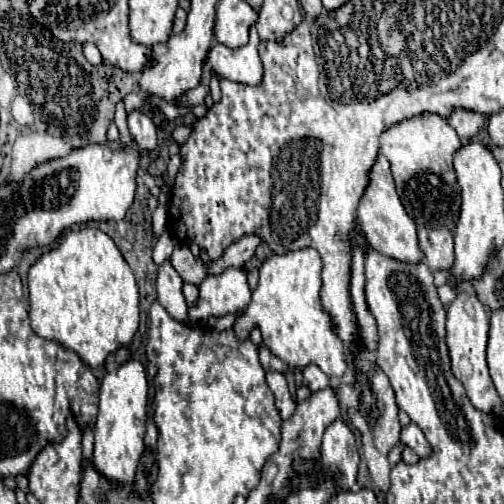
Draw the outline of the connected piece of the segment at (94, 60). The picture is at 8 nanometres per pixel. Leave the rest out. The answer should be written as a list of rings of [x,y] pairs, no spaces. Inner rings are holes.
[[[90,42],[84,44],[84,56],[86,56],[86,60],[88,60],[92,66],[100,66],[100,64],[102,64],[102,56],[100,56],[98,48],[96,48],[94,44],[90,44]]]

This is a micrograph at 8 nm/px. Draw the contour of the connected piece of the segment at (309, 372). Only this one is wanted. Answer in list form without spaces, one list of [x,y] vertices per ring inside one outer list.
[[[314,364],[306,366],[304,368],[304,386],[308,386],[312,392],[318,392],[318,390],[324,390],[330,386],[330,378]]]

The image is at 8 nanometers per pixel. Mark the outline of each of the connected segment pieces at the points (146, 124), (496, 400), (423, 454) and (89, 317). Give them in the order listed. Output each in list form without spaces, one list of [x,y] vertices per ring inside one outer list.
[[[138,110],[132,112],[128,116],[128,128],[142,152],[152,152],[158,148],[158,128],[154,126],[154,120],[150,114],[144,114]]]
[[[462,288],[454,302],[448,306],[448,320],[446,320],[446,342],[452,358],[452,372],[454,376],[464,384],[466,394],[474,408],[486,412],[486,414],[500,414],[500,396],[494,388],[494,382],[488,374],[486,366],[486,344],[488,344],[488,312],[484,310],[482,302],[476,298],[472,288]]]
[[[410,424],[406,428],[402,428],[402,438],[400,438],[406,446],[410,446],[420,458],[428,458],[432,454],[432,446],[430,442],[426,440],[424,432],[416,426],[416,424]]]
[[[98,228],[72,230],[62,238],[62,242],[56,248],[42,254],[38,262],[30,268],[28,290],[30,290],[28,316],[32,330],[40,338],[58,340],[68,350],[74,350],[82,358],[82,362],[90,368],[102,366],[112,352],[116,352],[118,348],[126,348],[138,330],[140,302],[136,279],[126,260],[122,258],[120,250],[112,242],[112,238]]]

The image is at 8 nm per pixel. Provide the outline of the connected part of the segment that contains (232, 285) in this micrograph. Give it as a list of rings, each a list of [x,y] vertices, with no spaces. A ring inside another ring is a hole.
[[[230,268],[218,276],[206,276],[200,284],[200,296],[194,306],[188,308],[188,324],[198,328],[210,316],[220,318],[226,314],[238,314],[250,302],[250,288],[246,272],[242,268]]]

